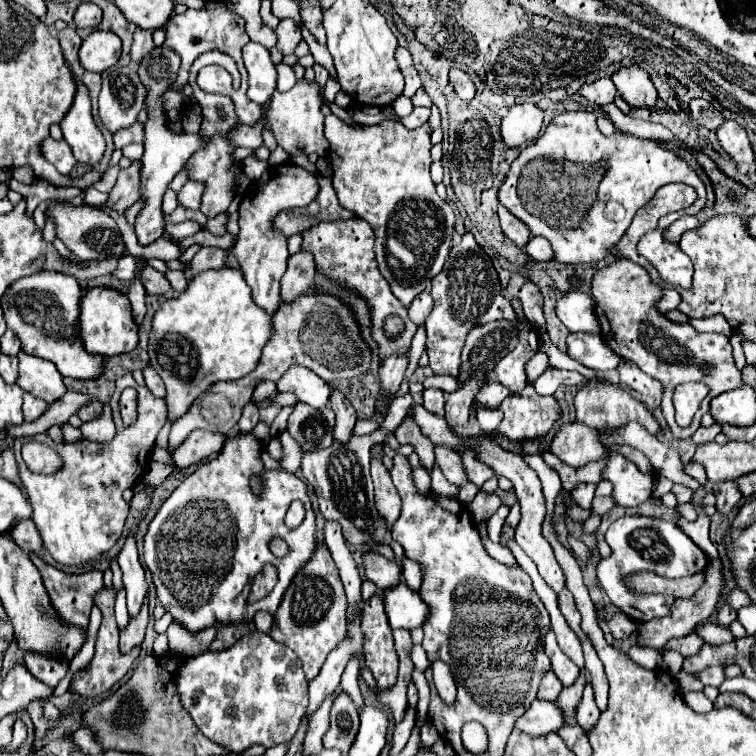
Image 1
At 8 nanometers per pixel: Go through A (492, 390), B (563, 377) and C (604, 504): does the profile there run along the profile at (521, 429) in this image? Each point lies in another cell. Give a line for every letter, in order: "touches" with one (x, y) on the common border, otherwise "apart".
A: touches (503, 400)
B: touches (538, 392)
C: apart

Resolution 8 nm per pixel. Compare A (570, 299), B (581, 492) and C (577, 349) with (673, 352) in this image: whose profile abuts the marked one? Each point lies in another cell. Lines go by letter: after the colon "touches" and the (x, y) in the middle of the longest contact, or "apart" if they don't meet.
A: touches (596, 313)
B: apart
C: touches (610, 347)

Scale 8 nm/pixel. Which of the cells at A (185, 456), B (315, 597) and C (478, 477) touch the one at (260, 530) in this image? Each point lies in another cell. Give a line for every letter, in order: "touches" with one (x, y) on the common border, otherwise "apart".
A: touches (213, 454)
B: touches (294, 577)
C: apart

